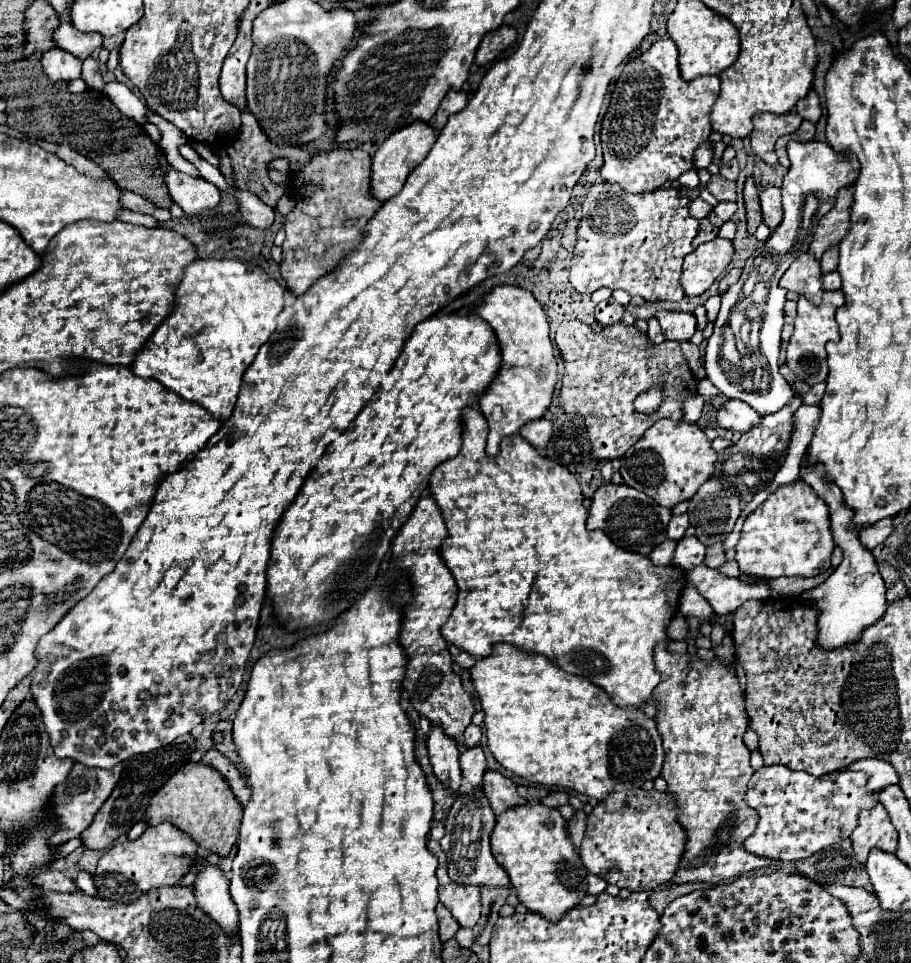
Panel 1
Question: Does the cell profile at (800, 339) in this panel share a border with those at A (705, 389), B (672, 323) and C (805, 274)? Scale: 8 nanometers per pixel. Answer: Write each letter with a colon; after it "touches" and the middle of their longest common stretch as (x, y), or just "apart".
A: apart
B: apart
C: touches (811, 301)

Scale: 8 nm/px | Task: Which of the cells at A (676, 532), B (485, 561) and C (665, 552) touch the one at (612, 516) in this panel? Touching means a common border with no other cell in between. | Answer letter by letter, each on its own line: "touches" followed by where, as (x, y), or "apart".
A: touches (666, 527)
B: touches (610, 538)
C: touches (656, 546)

